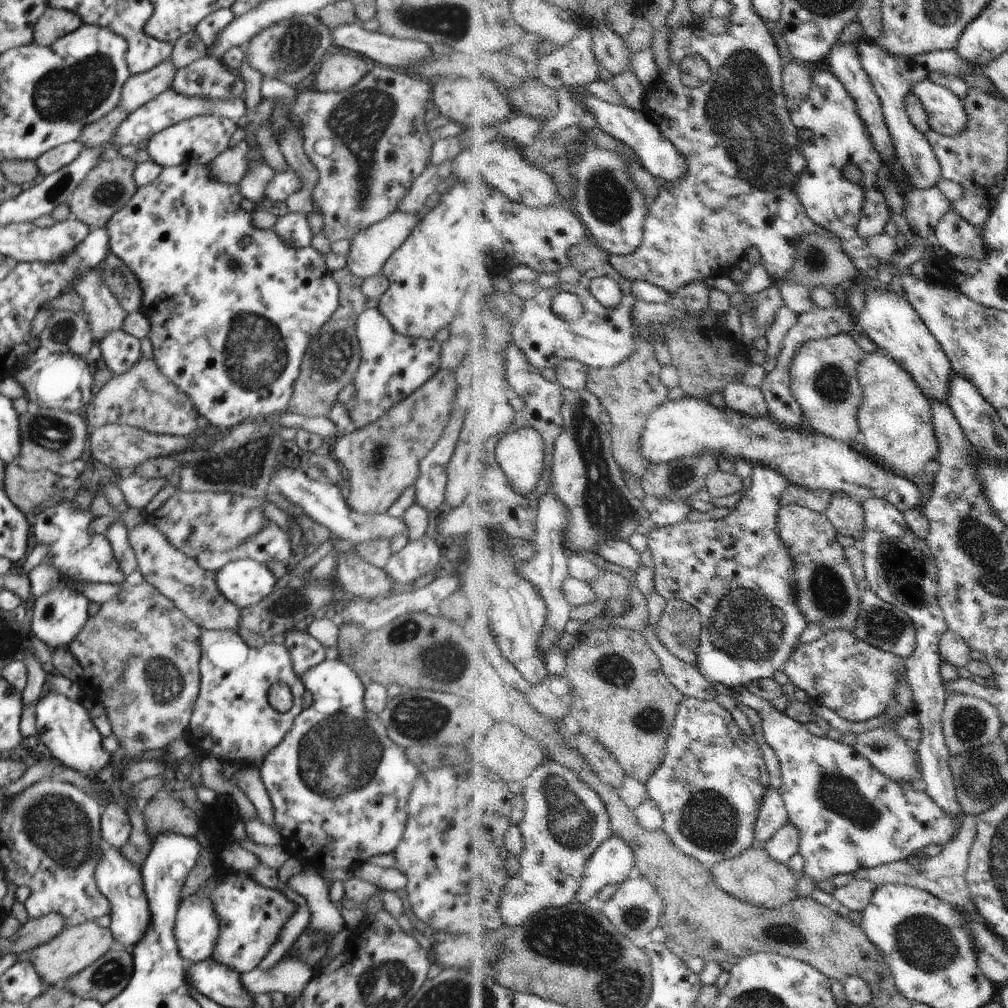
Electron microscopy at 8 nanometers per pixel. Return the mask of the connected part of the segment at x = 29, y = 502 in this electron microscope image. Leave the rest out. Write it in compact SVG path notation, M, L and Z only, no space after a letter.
M16 462L5 464L6 480L4 480L6 494L24 514L34 510L40 502L50 498L50 503L58 499L66 481L55 469L39 470L38 472L26 472Z

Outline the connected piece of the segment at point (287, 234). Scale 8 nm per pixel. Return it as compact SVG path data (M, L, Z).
M290 212L279 217L274 226L274 232L280 236L280 240L284 240L286 244L296 246L296 248L310 245L313 235L307 215Z

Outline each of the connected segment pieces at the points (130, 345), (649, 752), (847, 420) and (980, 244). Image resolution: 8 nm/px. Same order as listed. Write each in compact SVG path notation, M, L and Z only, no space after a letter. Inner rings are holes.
M124 330L108 332L99 345L104 362L115 375L123 375L141 358L140 341Z
M618 626L593 637L583 637L569 652L566 675L574 684L576 702L571 715L579 721L580 729L598 738L602 744L610 746L610 750L616 752L616 756L624 764L629 776L634 776L647 785L648 780L652 779L669 755L670 736L673 735L682 704L688 698L670 680L662 666L661 657L651 646L648 635Z
M849 334L812 340L802 348L793 366L793 391L812 429L846 442L862 437L860 415L866 394L860 368L867 354Z
M948 211L936 228L936 240L948 254L982 260L986 244L981 232L957 212Z

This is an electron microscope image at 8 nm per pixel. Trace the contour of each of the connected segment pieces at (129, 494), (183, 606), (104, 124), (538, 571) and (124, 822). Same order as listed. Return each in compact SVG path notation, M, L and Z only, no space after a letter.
M132 474L128 478L115 478L129 507L144 509L146 504L167 484L166 478L145 479Z
M147 513L143 517L143 523L128 529L127 533L144 581L171 600L176 608L182 610L201 630L238 631L242 610L222 596L217 587L216 573L200 568L195 559L174 548L162 531L154 526L154 514Z
M114 108L112 112L99 118L96 122L86 125L80 133L79 140L86 148L100 148L110 143L112 136L116 134L118 126L130 116L130 113L122 108Z
M549 488L547 494L542 498L539 508L539 522L537 534L534 538L537 554L520 568L520 574L536 584L536 588L542 592L542 596L548 602L548 608L550 608L548 624L546 624L542 640L540 640L540 652L542 654L549 654L552 648L556 646L556 642L560 640L560 636L573 624L570 619L570 612L575 606L566 594L566 580L572 576L572 572L570 572L571 553L564 546L572 520L574 520L574 516L572 516L570 508L558 498L558 492Z
M116 799L102 807L100 814L100 835L108 844L122 849L132 832L132 823L126 810L118 805Z

